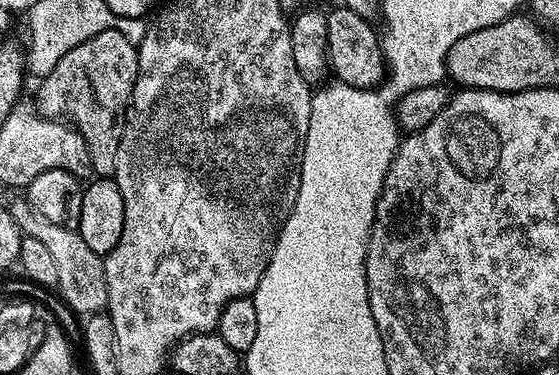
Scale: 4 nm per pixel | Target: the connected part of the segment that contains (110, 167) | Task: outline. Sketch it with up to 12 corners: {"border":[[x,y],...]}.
{"border":[[120,29],[74,46],[39,80],[35,110],[63,117],[97,176],[116,174],[138,77]]}

